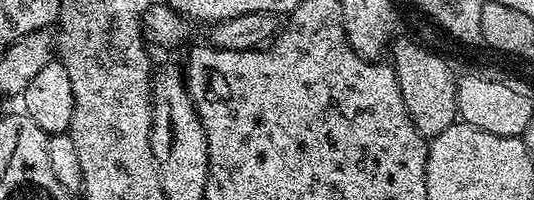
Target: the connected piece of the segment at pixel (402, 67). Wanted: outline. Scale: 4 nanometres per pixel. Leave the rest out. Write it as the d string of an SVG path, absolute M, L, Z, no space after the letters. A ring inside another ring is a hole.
M399 35L394 38L393 48L389 53L401 87L401 97L405 99L405 107L409 111L409 119L413 119L413 127L417 127L424 139L441 135L441 131L456 124L459 117L457 73L454 73L450 63L441 54L434 53L433 49L418 40L410 41L409 38Z

